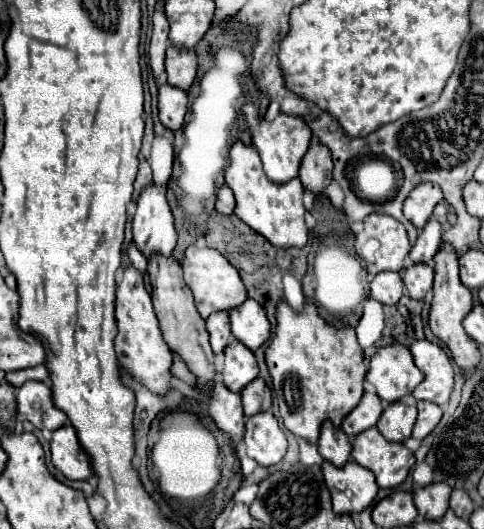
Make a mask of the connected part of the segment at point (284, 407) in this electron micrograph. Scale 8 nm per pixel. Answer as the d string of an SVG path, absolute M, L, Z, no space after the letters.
M282 299L276 305L276 329L274 329L274 337L270 339L264 355L266 355L266 365L268 365L268 371L272 377L272 387L274 387L278 405L280 405L280 415L282 415L284 427L288 431L292 431L296 437L316 443L322 421L330 419L336 427L340 427L342 419L362 399L362 393L364 393L362 385L364 385L364 375L366 375L368 367L364 363L364 351L362 351L360 343L356 341L354 327L346 325L346 327L336 329L334 325L326 323L320 317L318 307L312 301L306 301L302 311L294 311L286 299Z

